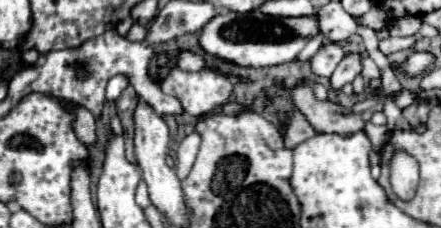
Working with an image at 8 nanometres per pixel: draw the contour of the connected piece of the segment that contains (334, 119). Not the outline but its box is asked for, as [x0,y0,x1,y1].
[291,82,415,134]

